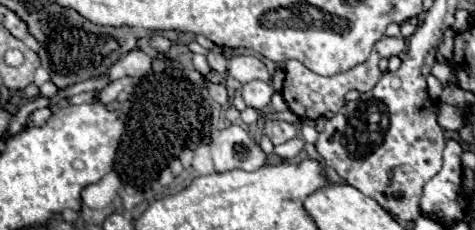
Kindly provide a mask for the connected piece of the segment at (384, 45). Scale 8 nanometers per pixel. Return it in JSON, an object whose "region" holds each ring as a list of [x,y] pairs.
{"region":[[[382,37],[374,47],[372,47],[372,53],[370,53],[370,57],[364,61],[364,63],[360,63],[360,65],[356,65],[354,69],[348,69],[348,71],[344,71],[344,73],[338,73],[338,75],[332,75],[332,77],[322,77],[322,75],[316,75],[316,73],[312,73],[310,69],[306,69],[300,61],[286,61],[286,65],[284,65],[284,73],[286,73],[286,77],[284,77],[284,87],[282,87],[282,95],[284,95],[284,99],[286,99],[286,103],[288,103],[288,107],[290,107],[290,111],[294,111],[298,117],[302,117],[302,119],[318,119],[318,117],[322,117],[326,111],[340,111],[342,107],[344,107],[344,95],[350,91],[350,89],[358,89],[360,93],[364,93],[364,91],[370,91],[376,83],[378,83],[378,79],[380,79],[380,71],[378,71],[378,61],[382,59],[382,57],[392,57],[392,55],[396,55],[396,53],[402,53],[402,51],[406,51],[406,41],[402,39],[402,37],[398,37],[398,39],[392,39],[392,37]]]}

